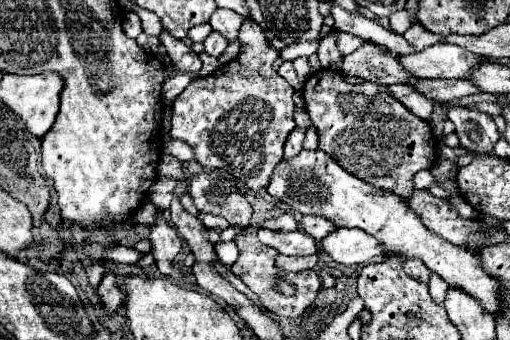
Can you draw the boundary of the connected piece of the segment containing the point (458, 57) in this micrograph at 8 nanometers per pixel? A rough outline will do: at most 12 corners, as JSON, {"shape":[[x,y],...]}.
{"shape":[[444,42],[402,56],[416,78],[468,78],[484,56]]}

